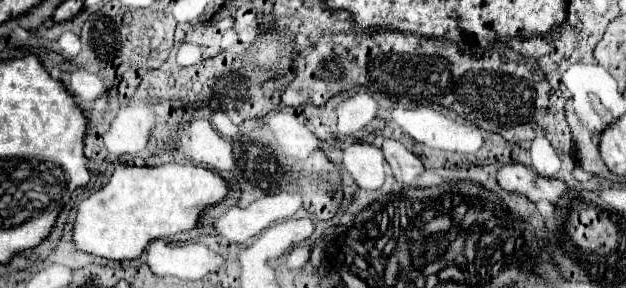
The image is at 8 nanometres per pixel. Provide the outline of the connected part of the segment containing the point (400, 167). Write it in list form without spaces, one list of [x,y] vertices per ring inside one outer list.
[[[384,140],[382,144],[382,152],[386,162],[392,166],[392,172],[396,176],[396,180],[404,186],[410,188],[414,186],[416,178],[424,172],[424,166],[420,162],[418,156],[414,156],[404,144],[396,142],[396,140]]]

